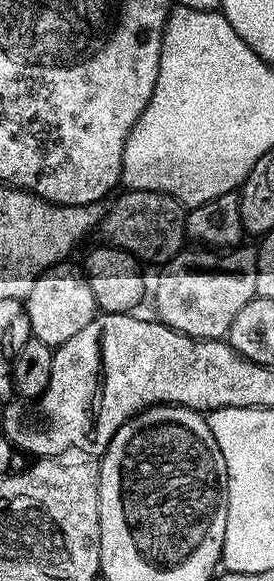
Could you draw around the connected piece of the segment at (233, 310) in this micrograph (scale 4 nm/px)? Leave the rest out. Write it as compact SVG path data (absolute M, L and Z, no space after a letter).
M236 247L226 251L195 251L199 253L184 252L174 261L168 261L158 270L159 278L153 281L153 293L155 289L155 313L154 316L170 329L181 331L190 337L196 337L202 341L218 341L226 338L233 319L255 298L257 287L257 256L256 250Z

